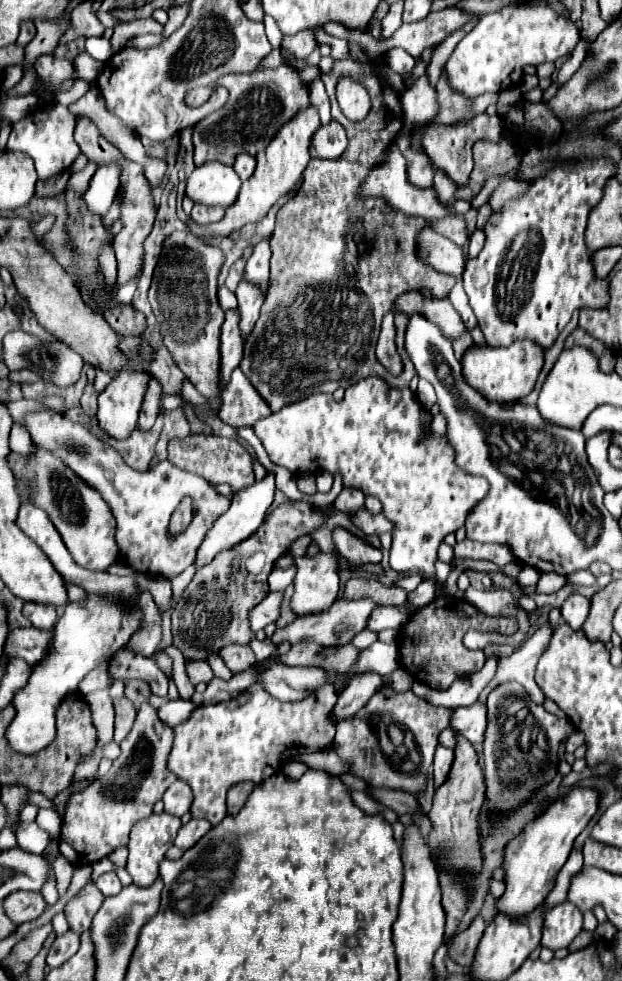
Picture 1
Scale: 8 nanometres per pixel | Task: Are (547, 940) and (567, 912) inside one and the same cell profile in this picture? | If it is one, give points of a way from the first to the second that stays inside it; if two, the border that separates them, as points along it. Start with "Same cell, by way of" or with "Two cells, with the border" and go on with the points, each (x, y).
Same cell, by way of (564, 939)

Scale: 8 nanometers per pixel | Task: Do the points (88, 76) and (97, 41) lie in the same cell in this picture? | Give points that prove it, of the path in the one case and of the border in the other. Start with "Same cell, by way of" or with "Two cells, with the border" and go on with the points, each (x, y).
Two cells, with the border (85, 50), (89, 52), (89, 54), (91, 54), (93, 58), (98, 59), (98, 61), (102, 65)

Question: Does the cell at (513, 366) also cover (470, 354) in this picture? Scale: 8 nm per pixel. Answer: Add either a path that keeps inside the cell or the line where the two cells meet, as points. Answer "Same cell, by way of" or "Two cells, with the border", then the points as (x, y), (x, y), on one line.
Same cell, by way of (492, 358)

